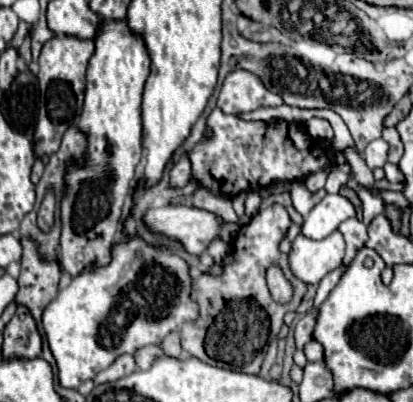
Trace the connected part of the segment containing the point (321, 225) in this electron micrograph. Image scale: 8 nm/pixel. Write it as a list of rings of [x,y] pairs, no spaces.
[[[328,194],[308,212],[308,216],[304,216],[302,234],[312,240],[322,240],[332,234],[340,222],[352,216],[356,216],[356,212],[348,198],[340,194]]]

